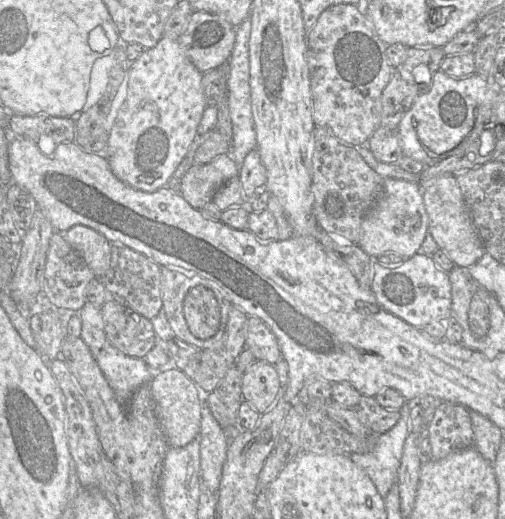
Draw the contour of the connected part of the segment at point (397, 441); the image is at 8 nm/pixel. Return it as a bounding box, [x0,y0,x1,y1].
[350,400,409,498]

